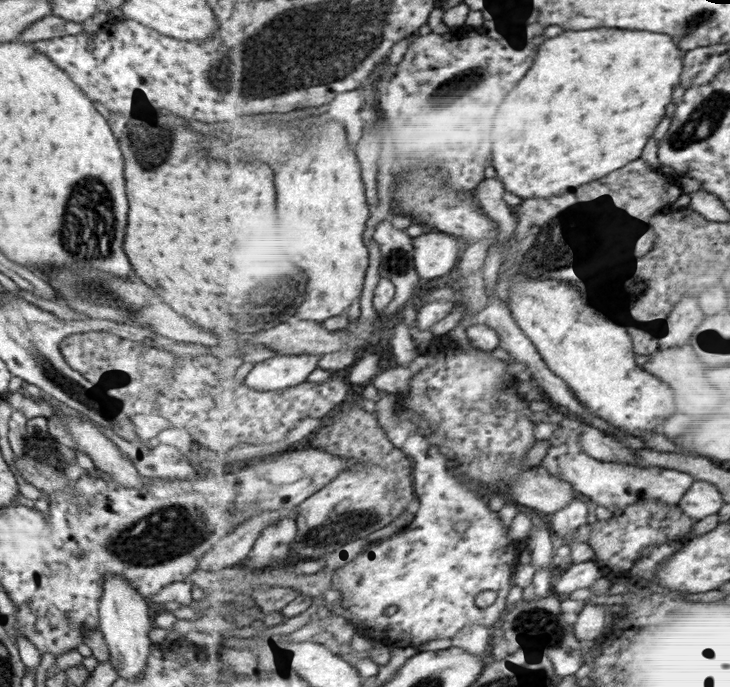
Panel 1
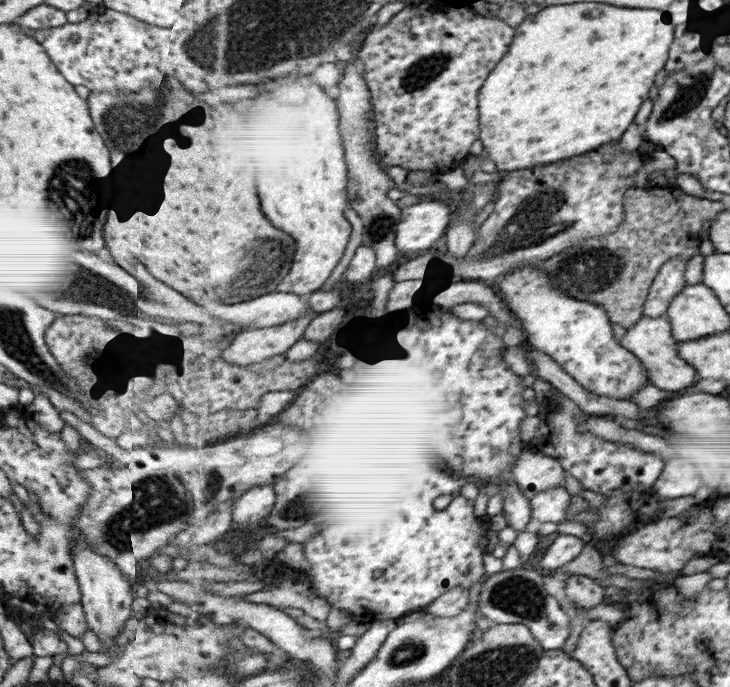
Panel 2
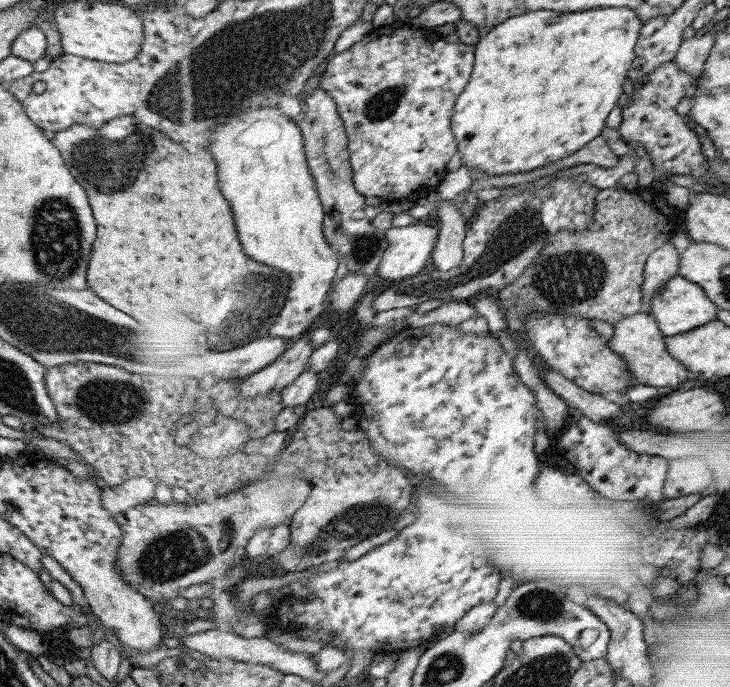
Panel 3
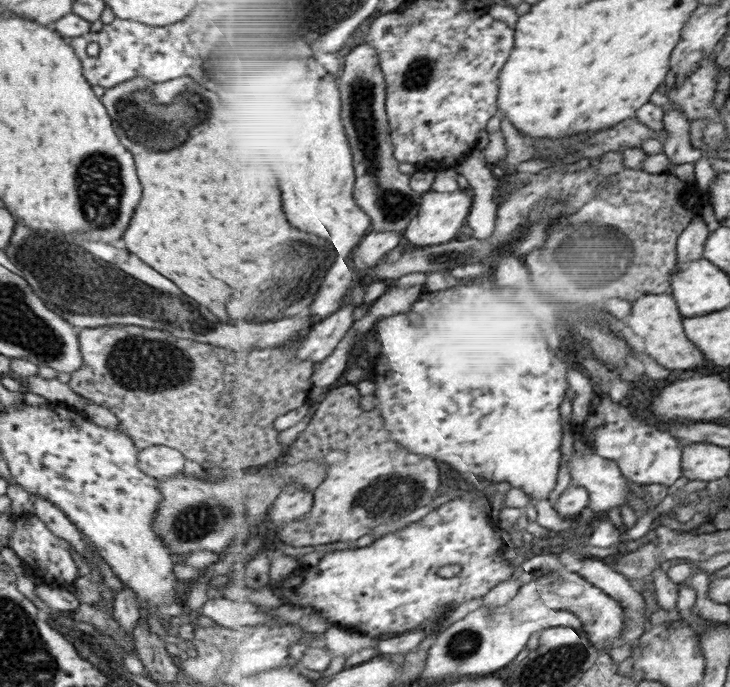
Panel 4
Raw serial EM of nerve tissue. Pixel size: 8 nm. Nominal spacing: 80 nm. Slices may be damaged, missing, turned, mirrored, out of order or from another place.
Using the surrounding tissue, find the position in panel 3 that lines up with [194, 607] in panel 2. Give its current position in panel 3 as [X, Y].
[224, 656]

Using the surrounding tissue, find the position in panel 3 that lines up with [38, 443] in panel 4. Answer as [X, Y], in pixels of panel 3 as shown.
[10, 486]

